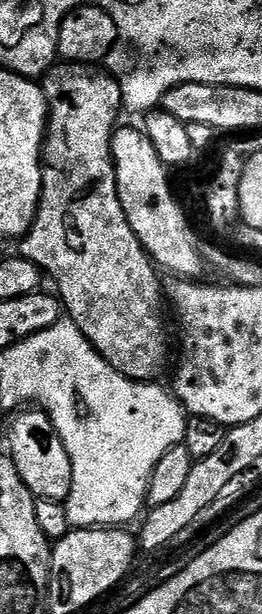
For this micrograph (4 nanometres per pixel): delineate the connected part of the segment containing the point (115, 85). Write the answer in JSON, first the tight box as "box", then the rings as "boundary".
{"box":[18,62,168,382],"boundary":[[[67,62],[57,63],[48,69],[42,77],[42,87],[44,97],[48,103],[48,127],[44,134],[44,147],[42,149],[42,186],[40,187],[40,205],[36,211],[36,217],[32,223],[32,228],[27,236],[23,237],[18,244],[19,255],[24,256],[30,262],[34,262],[40,267],[41,273],[48,276],[56,283],[55,291],[58,299],[66,313],[67,319],[73,320],[82,330],[82,334],[91,342],[96,353],[103,358],[107,364],[112,366],[118,374],[122,374],[131,380],[141,382],[152,382],[157,379],[160,367],[164,364],[164,359],[168,356],[168,340],[164,337],[164,308],[166,312],[166,296],[162,291],[162,280],[156,277],[158,273],[157,265],[154,263],[148,251],[141,246],[130,222],[126,222],[126,214],[122,210],[122,202],[118,202],[118,190],[116,189],[116,171],[112,165],[112,134],[118,127],[120,112],[124,108],[122,102],[122,90],[120,83],[112,77],[111,72],[100,66],[91,64],[70,64]]]}

